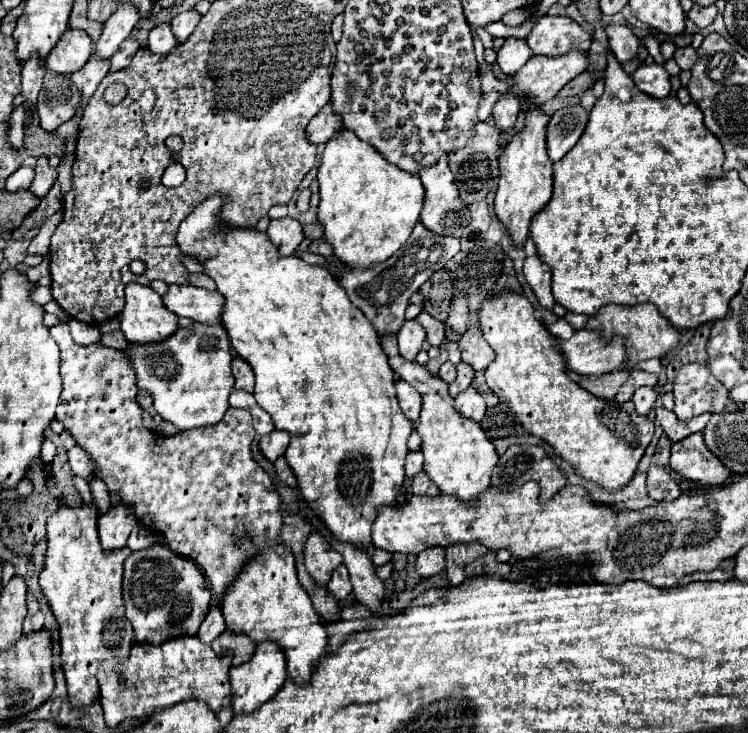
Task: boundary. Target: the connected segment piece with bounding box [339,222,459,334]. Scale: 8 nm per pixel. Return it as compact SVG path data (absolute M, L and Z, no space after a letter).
M421 222L413 228L407 244L395 252L383 264L371 264L371 268L351 268L341 272L339 284L345 288L349 300L367 316L367 320L375 326L379 334L397 332L401 322L405 320L405 308L413 292L421 288L423 282L431 278L431 274L443 268L455 254L459 252L459 238L453 236L435 236Z

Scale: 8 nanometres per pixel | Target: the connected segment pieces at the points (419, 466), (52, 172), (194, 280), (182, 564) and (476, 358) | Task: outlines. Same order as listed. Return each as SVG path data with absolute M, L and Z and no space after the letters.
M421 450L409 452L407 462L405 462L405 474L407 474L409 478L413 478L413 476L419 474L421 470L423 470L423 454L421 454Z
M39 156L37 164L35 164L35 180L33 180L33 184L31 184L29 190L37 198L43 198L51 190L51 186L53 186L55 180L57 180L57 168L53 168L49 164L47 156Z
M189 274L189 280L187 280L191 286L197 286L201 288L207 288L207 290L215 290L217 288L217 284L209 278L209 276L205 276L205 274Z
M165 546L161 552L153 554L151 548L131 552L131 556L125 560L123 598L127 620L133 624L137 642L149 642L157 646L171 638L195 636L209 612L211 592L199 566Z
M471 324L471 328L461 336L459 348L461 348L463 362L471 364L475 370L485 370L495 360L495 356L493 356L495 352L485 342L477 324Z

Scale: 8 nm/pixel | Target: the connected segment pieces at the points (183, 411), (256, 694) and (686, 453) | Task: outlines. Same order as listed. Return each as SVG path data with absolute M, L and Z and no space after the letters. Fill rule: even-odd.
M191 324L189 328L177 328L167 340L159 344L129 344L123 354L131 360L135 370L137 386L147 390L153 398L153 408L161 414L163 420L175 424L181 430L191 430L205 424L215 424L223 418L229 408L229 394L233 390L233 374L231 374L231 346L229 336L223 324Z
M259 644L255 648L255 654L251 660L233 666L231 668L231 688L233 688L233 712L253 712L257 710L265 700L271 700L275 692L285 684L287 680L287 660L283 660L283 652L275 648L275 644Z
M699 432L671 446L671 468L705 488L721 486L731 476L731 472L711 452L707 452Z

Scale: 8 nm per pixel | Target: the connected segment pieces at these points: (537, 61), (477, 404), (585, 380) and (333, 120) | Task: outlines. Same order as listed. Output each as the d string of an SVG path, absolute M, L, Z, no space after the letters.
M571 48L563 56L531 56L527 64L513 76L515 84L509 92L517 92L523 100L535 98L539 104L551 100L575 76L589 68L589 52Z
M467 388L461 394L457 394L455 408L459 412L463 412L463 416L467 416L467 418L471 418L475 422L479 422L485 416L485 410L487 410L483 396L475 388Z
M621 370L621 372L611 372L611 374L603 374L603 376L579 376L575 372L569 372L569 376L587 392L591 392L597 398L605 398L605 400L613 400L617 390L623 386L623 382L627 382L629 372Z
M327 102L319 114L315 114L307 126L307 138L313 144L323 144L329 138L333 138L341 128L341 118L331 110L331 102Z

